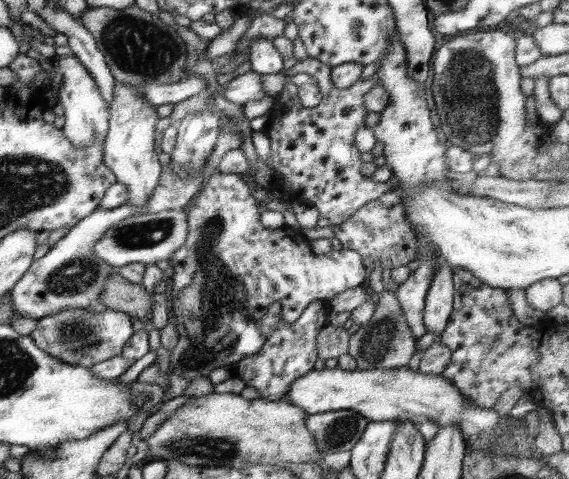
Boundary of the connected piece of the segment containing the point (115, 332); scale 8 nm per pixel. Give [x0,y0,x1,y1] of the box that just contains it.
[30,308,133,368]

